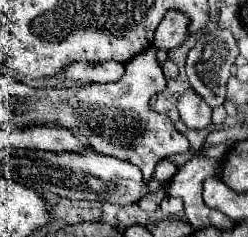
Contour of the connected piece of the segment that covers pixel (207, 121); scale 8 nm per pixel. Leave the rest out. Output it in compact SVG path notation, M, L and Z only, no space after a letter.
M184 90L178 98L178 112L188 128L206 128L212 124L212 108L192 90Z

